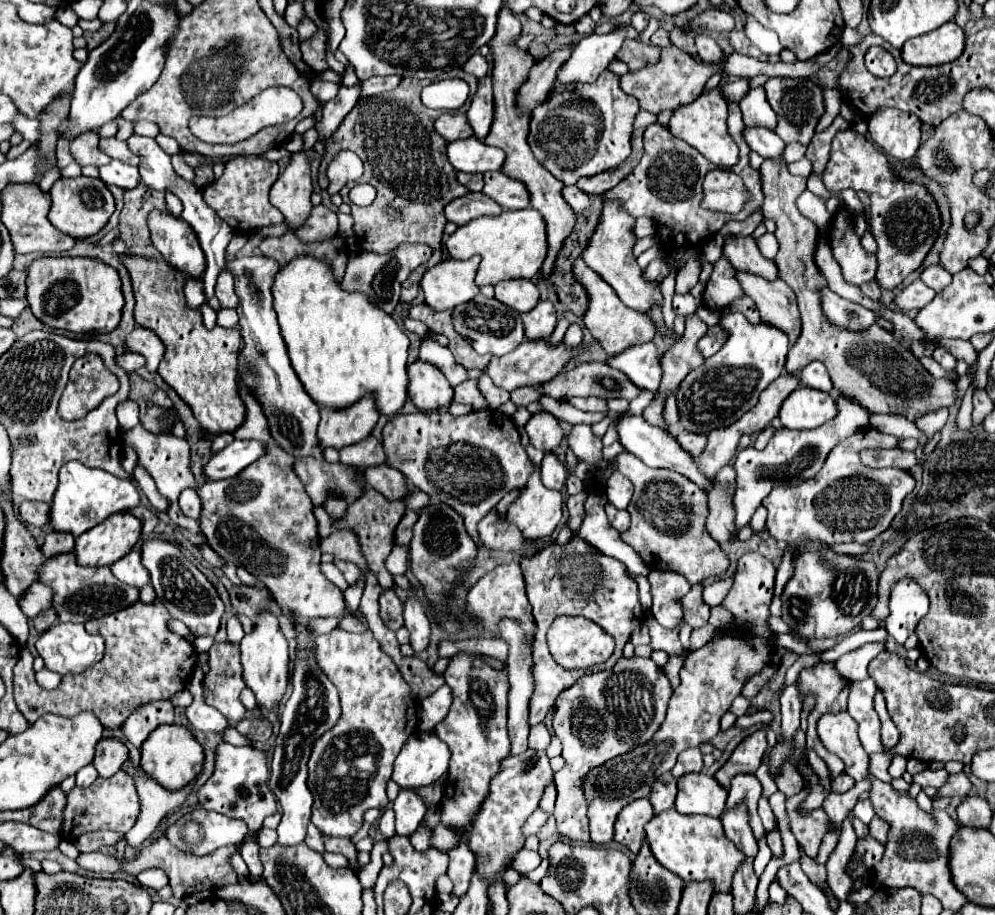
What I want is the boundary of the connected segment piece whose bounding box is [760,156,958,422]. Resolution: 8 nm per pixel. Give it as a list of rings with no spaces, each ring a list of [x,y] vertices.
[[[782,156],[766,158],[760,166],[760,174],[764,190],[762,214],[764,218],[772,218],[776,222],[774,234],[780,242],[780,252],[774,258],[778,266],[778,278],[782,278],[788,286],[794,288],[802,314],[802,334],[790,346],[786,370],[798,374],[814,360],[824,362],[834,382],[834,390],[850,398],[852,402],[864,406],[872,414],[900,414],[910,422],[916,422],[928,412],[934,412],[938,408],[950,408],[956,402],[958,386],[948,380],[932,378],[928,370],[920,364],[920,360],[888,330],[882,330],[878,324],[862,330],[842,328],[832,324],[822,314],[820,290],[828,286],[828,282],[814,262],[818,228],[796,208],[796,198],[806,190],[806,178],[792,176],[786,170],[786,160]]]

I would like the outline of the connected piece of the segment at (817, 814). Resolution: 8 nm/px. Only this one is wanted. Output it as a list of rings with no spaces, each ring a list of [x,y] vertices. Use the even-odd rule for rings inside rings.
[[[802,790],[796,796],[786,798],[786,814],[790,818],[790,830],[796,836],[798,844],[802,846],[802,850],[806,852],[806,856],[816,858],[820,842],[824,838],[824,834],[828,832],[828,814],[824,812],[824,808],[818,808],[814,812],[810,812],[806,818],[802,818],[796,808],[798,804],[808,796],[810,790]]]

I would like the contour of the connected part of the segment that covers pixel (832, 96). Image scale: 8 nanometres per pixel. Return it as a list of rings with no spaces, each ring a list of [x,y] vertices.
[[[826,88],[826,90],[824,90],[824,102],[826,102],[826,112],[824,112],[824,116],[820,118],[820,122],[818,122],[818,126],[816,126],[816,132],[826,130],[826,128],[832,124],[832,120],[838,116],[840,104],[842,104],[842,94],[840,94],[840,90],[838,90],[838,88]]]

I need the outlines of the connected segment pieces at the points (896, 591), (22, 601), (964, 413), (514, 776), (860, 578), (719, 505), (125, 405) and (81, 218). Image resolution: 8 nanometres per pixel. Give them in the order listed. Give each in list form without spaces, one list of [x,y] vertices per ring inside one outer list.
[[[912,578],[898,580],[890,590],[890,614],[884,620],[884,628],[898,644],[904,644],[916,630],[920,618],[928,612],[928,604],[928,596],[920,584]]]
[[[34,582],[24,594],[18,596],[18,604],[28,618],[34,618],[42,610],[50,608],[50,588],[42,586],[40,582]]]
[[[971,384],[962,399],[961,407],[957,415],[957,425],[961,430],[968,430],[972,426],[973,394]]]
[[[526,750],[524,754],[516,756],[506,756],[500,762],[498,774],[490,782],[490,792],[486,800],[482,802],[478,816],[472,822],[472,832],[470,834],[460,834],[452,826],[436,826],[432,830],[430,846],[440,850],[440,852],[450,852],[452,848],[458,848],[462,842],[468,844],[476,858],[476,872],[486,878],[486,884],[492,886],[496,876],[504,870],[504,864],[524,848],[524,834],[522,826],[526,818],[538,808],[540,798],[544,794],[544,786],[552,780],[554,772],[550,768],[548,756],[540,750]]]
[[[812,542],[798,546],[798,560],[796,570],[782,594],[782,620],[796,632],[804,642],[818,640],[818,638],[838,638],[850,634],[854,628],[862,624],[862,618],[868,616],[878,600],[878,572],[876,566],[870,562],[860,562],[856,558],[834,554],[828,550],[826,544]]]
[[[726,464],[714,478],[714,486],[708,492],[708,518],[706,528],[710,536],[724,544],[730,540],[730,534],[734,534],[734,510],[730,506],[730,500],[736,490],[736,470],[734,466]]]
[[[132,400],[122,402],[116,408],[116,416],[118,416],[118,422],[120,422],[120,432],[128,432],[130,428],[134,428],[140,422],[138,420],[138,406]]]
[[[78,176],[78,178],[60,178],[54,182],[52,190],[50,190],[50,200],[52,200],[52,208],[50,208],[50,222],[64,234],[72,236],[72,238],[88,238],[94,236],[96,232],[100,232],[108,218],[114,212],[114,198],[112,192],[106,188],[106,184],[100,178],[86,178],[86,176]]]

